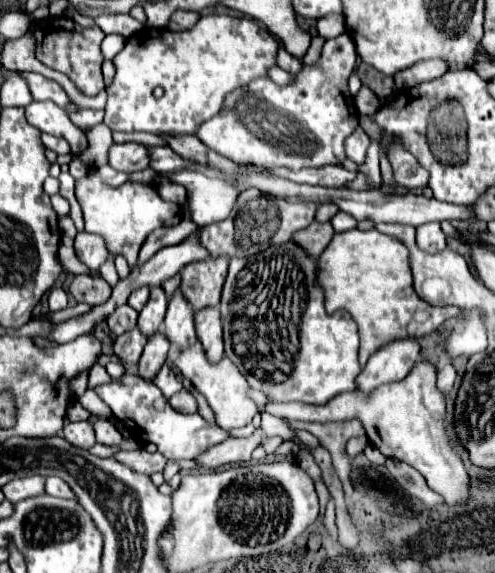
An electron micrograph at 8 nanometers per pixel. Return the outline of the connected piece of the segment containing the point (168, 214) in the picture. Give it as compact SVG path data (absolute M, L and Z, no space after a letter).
M90 170L86 178L76 182L76 198L84 212L86 232L100 234L106 240L108 250L124 256L130 268L136 266L140 246L152 230L162 226L174 226L182 220L182 208L174 202L162 200L152 184L126 182L118 188L112 188L100 180L96 170Z

